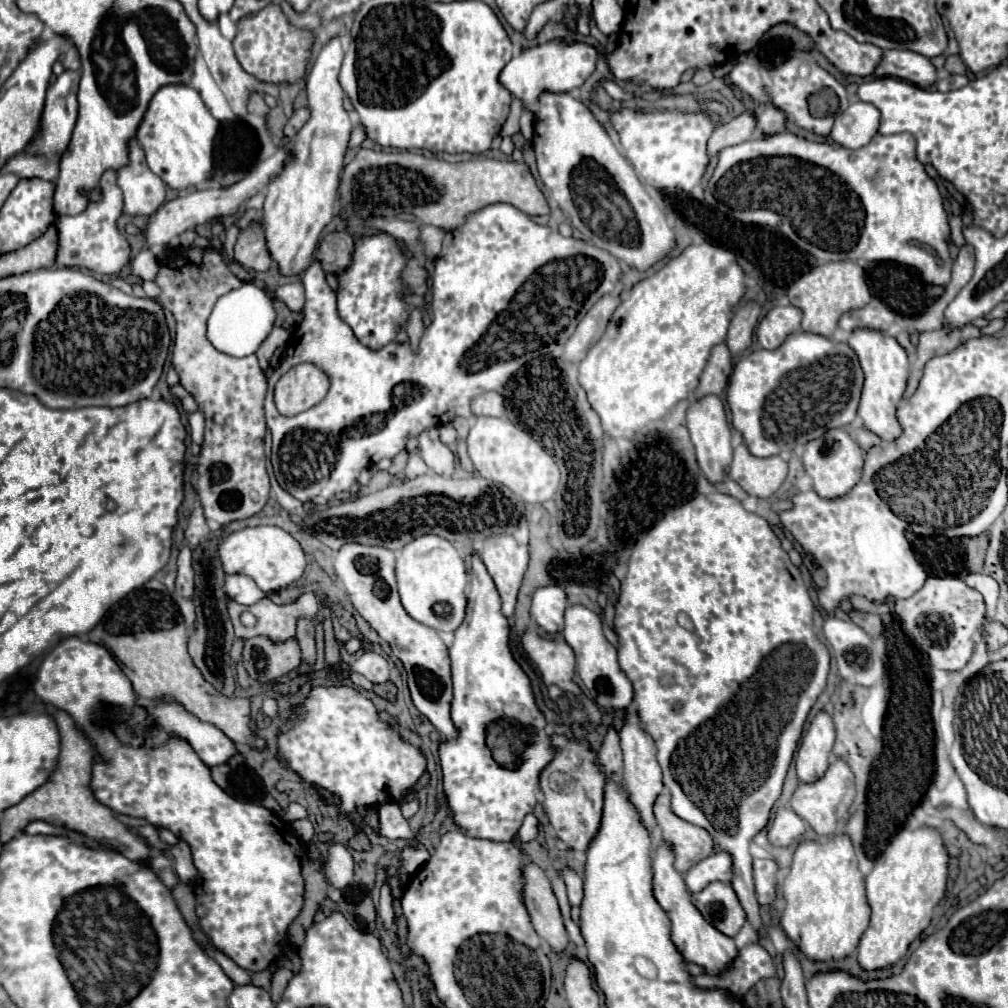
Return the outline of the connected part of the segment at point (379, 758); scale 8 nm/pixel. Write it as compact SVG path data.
M319 686L307 696L301 710L303 718L295 728L279 736L281 756L307 782L337 794L343 812L351 814L359 806L399 802L425 772L421 752L387 728L379 720L373 702L357 690Z

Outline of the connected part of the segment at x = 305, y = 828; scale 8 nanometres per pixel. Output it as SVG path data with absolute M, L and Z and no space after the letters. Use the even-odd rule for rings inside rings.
M307 818L305 820L295 820L293 822L293 828L297 830L297 834L299 834L299 838L303 842L309 842L313 838L313 824Z

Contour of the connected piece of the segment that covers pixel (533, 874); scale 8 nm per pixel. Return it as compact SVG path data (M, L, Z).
M535 862L523 864L523 904L529 912L531 924L537 934L549 942L555 952L567 946L567 930L559 912L557 898L551 890L551 882Z

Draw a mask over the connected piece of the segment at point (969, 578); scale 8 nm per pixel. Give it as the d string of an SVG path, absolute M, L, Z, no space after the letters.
M967 574L965 576L965 582L971 584L971 588L979 590L985 598L985 604L987 604L987 616L993 616L995 614L995 604L997 604L997 598L999 598L999 584L987 576L987 574Z

